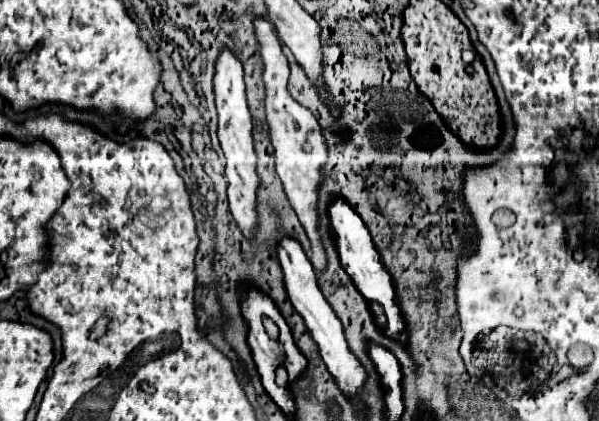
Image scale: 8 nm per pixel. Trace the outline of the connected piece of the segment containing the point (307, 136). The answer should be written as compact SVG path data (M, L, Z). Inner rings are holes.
M255 17L253 19L255 37L259 43L259 53L263 61L263 85L265 85L265 113L267 113L267 125L269 125L269 137L271 145L275 149L277 159L277 175L283 181L285 195L299 215L299 221L303 223L311 243L313 243L313 255L311 263L315 269L325 267L325 253L321 247L319 231L317 231L317 213L315 213L315 201L317 201L317 187L321 181L321 165L327 163L327 147L325 139L321 137L321 127L315 119L315 115L299 105L287 91L287 79L289 79L289 65L287 57L281 51L281 41L277 37L275 25L267 17ZM309 145L309 149L305 149Z

